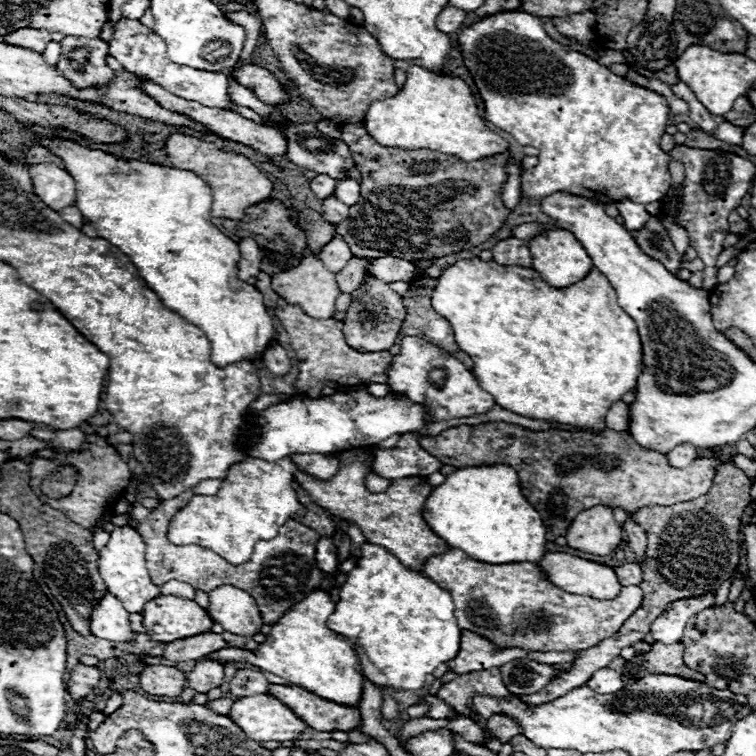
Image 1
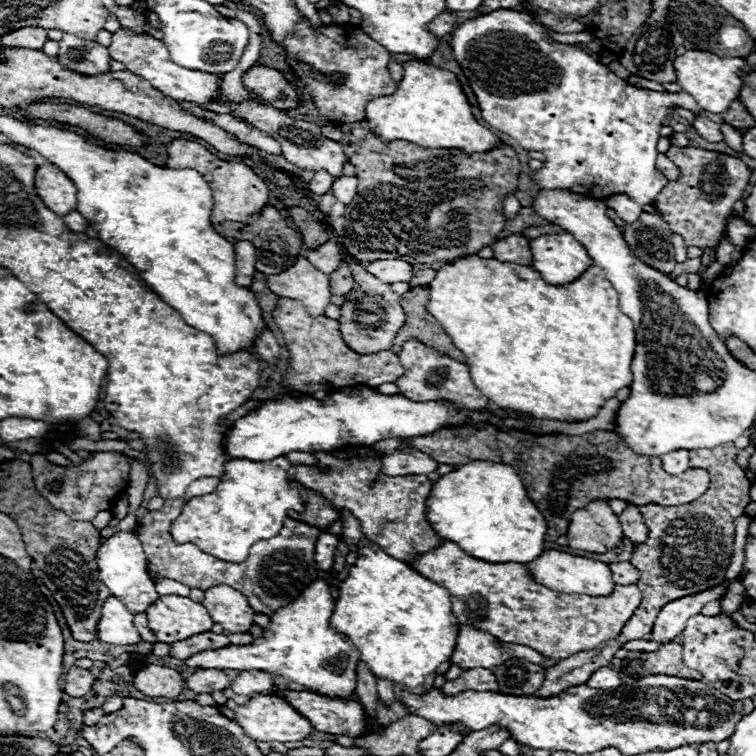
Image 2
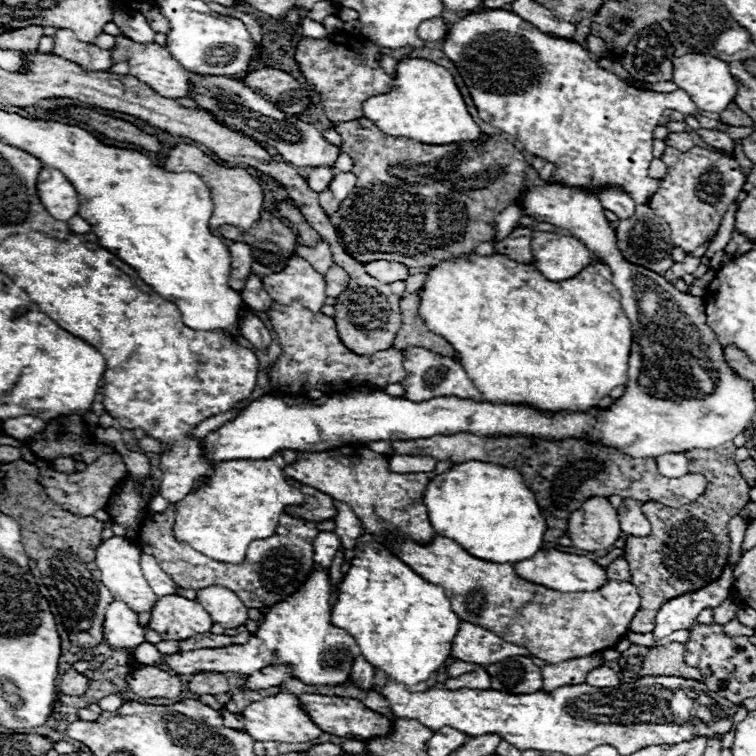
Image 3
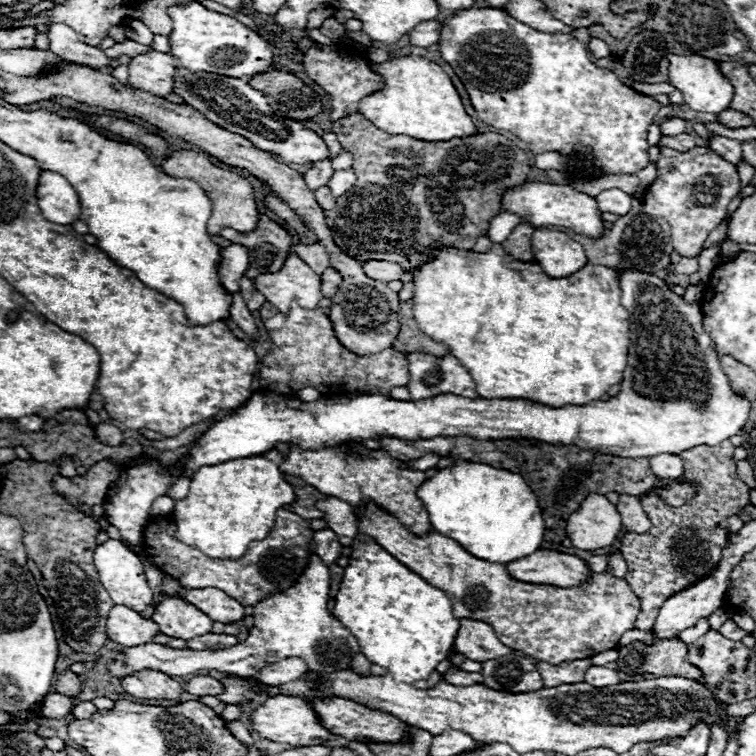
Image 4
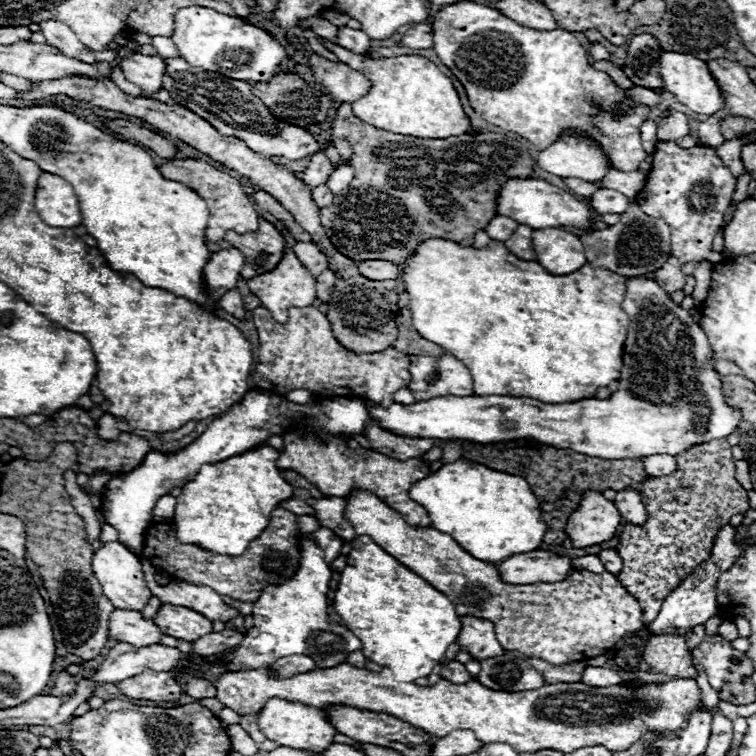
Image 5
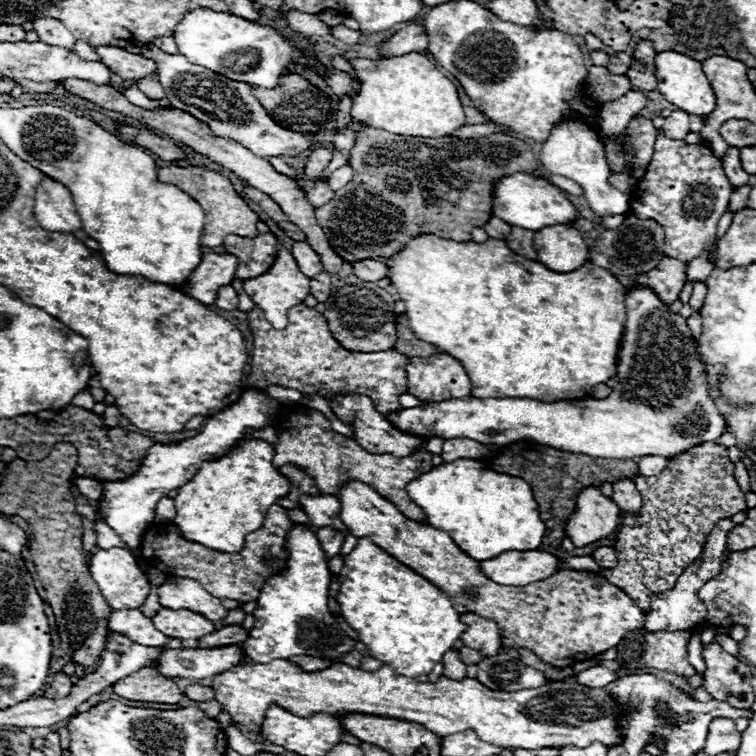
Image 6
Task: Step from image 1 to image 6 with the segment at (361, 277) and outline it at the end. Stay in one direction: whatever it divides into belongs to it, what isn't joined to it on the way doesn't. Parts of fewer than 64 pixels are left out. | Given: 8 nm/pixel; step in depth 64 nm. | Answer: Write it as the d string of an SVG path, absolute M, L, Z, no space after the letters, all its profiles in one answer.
M320 272L310 282L310 292L318 302L326 302L330 298L330 288L332 288L332 282L330 282L330 274L326 272Z

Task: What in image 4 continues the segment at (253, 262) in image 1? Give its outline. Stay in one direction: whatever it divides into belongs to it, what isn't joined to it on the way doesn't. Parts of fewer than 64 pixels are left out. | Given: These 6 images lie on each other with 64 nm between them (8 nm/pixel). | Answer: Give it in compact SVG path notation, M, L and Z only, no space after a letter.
M228 246L222 250L222 266L220 266L220 280L226 290L238 292L240 278L246 274L250 264L248 250L244 246Z

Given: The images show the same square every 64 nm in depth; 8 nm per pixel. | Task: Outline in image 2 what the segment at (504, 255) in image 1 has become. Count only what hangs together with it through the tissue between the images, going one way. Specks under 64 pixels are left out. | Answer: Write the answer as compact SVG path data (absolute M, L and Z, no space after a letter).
M512 234L504 240L498 240L492 244L494 258L500 262L514 262L514 264L532 264L532 252L530 252L530 240L526 240L522 234Z

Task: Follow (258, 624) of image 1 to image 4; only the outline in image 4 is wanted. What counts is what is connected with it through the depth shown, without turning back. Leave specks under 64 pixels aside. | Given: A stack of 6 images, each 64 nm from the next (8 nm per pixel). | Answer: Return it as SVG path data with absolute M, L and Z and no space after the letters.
M218 588L188 590L184 600L194 604L196 608L200 608L214 622L230 624L230 622L238 622L238 620L244 618L244 606L238 600L230 598L226 592L218 590Z

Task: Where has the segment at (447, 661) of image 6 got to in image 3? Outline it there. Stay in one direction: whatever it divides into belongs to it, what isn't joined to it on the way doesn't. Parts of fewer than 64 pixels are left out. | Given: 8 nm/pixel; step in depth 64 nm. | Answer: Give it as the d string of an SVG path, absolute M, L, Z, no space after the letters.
M478 666L472 672L466 672L458 678L448 678L446 688L458 690L458 688L476 688L476 690L488 690L490 688L490 676L482 666Z

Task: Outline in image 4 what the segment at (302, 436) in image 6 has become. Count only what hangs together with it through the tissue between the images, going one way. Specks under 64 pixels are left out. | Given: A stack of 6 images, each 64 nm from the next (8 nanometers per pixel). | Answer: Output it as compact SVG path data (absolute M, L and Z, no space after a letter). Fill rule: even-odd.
M348 442L342 446L322 448L314 452L302 450L298 446L290 446L290 456L280 464L280 470L284 474L298 476L306 484L320 490L322 494L346 500L352 508L358 508L362 502L372 500L418 536L428 534L432 530L428 512L422 500L416 496L418 486L426 482L426 472L400 468L398 460L394 460L390 454L382 450L368 450L358 442ZM412 526L418 526L418 528L412 528Z

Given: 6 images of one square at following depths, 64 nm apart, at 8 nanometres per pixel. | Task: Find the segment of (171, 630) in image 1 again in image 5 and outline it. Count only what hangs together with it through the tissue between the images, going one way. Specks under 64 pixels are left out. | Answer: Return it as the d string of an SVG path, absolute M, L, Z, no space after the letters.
M162 604L152 620L162 630L162 634L188 640L188 642L212 632L212 622L206 616L186 606Z

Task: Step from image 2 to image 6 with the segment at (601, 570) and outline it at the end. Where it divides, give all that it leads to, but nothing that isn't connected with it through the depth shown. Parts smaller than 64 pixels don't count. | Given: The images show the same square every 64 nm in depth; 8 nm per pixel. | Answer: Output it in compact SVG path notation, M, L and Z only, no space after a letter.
M526 550L526 552L506 552L498 558L480 562L482 572L498 582L498 584L530 584L538 580L546 580L560 570L560 560L542 550Z

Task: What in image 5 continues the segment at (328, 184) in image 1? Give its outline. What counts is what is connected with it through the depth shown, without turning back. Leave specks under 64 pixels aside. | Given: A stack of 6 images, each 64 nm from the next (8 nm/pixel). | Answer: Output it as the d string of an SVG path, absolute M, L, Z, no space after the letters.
M318 152L318 154L314 154L314 156L310 158L310 164L308 164L306 172L300 174L300 178L304 180L304 184L308 184L310 188L314 188L314 186L326 184L330 172L332 172L330 160L326 158L324 152Z

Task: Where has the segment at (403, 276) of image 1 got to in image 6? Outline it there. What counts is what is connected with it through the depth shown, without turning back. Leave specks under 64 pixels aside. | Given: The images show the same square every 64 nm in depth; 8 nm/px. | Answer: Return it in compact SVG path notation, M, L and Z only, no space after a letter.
M366 260L366 262L354 262L354 274L364 282L378 282L386 278L388 264L380 260Z

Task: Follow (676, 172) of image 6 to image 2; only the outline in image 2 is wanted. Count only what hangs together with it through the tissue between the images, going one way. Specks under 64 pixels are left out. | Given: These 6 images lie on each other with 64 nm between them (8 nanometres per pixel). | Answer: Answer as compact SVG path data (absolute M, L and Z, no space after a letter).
M672 146L666 156L680 168L680 178L658 194L654 200L656 212L684 238L686 246L698 246L702 250L718 246L726 228L726 216L732 212L734 202L742 198L752 170L740 158L702 148Z

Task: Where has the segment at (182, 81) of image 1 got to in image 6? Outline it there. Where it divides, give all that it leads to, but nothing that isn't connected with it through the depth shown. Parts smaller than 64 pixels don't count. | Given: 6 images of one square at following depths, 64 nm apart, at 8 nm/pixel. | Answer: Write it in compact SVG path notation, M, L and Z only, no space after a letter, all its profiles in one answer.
M104 46L96 50L102 56L102 62L106 68L110 68L114 74L118 74L122 80L142 80L144 76L158 74L158 66L154 60L144 58L142 54L130 54L122 48Z

